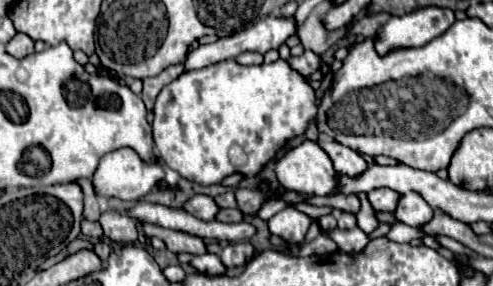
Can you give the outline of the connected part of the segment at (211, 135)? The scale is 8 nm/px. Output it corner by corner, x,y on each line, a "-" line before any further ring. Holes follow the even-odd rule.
223,60
201,70
187,70
177,80
167,84
153,106
153,140
159,158
183,178
209,186
219,184
231,174
241,174
247,178
257,176
271,158
295,136
303,134
311,120
317,116
315,90
309,86
297,70
289,68
287,60
275,60
271,64
241,66
235,60
-
231,146
241,146
245,152
245,168
233,166
229,158

